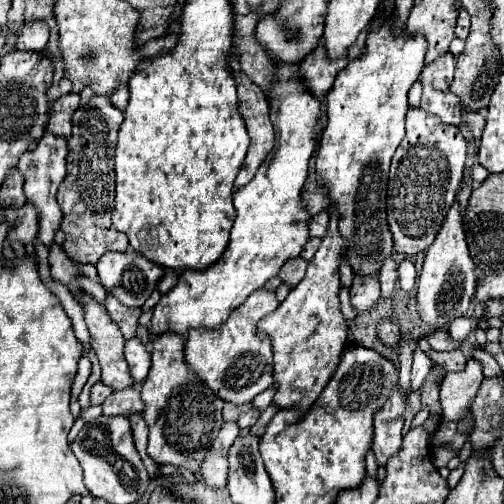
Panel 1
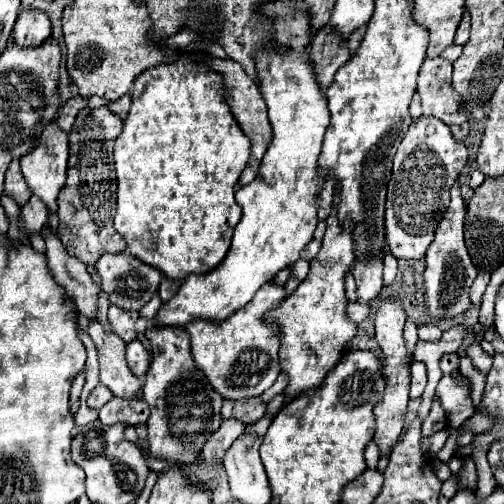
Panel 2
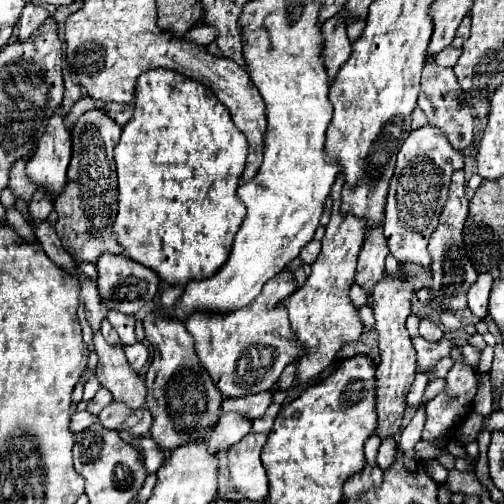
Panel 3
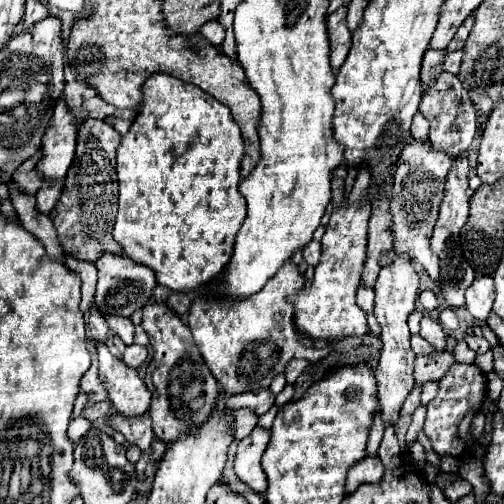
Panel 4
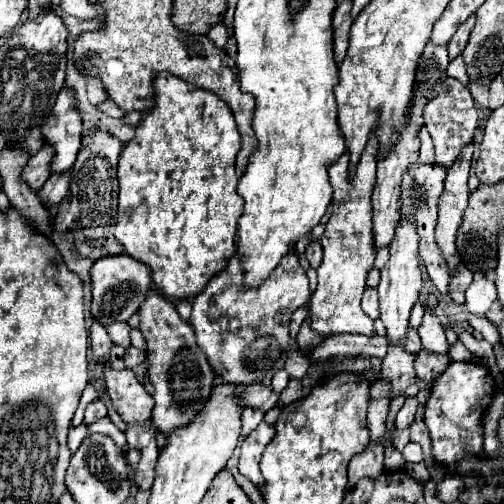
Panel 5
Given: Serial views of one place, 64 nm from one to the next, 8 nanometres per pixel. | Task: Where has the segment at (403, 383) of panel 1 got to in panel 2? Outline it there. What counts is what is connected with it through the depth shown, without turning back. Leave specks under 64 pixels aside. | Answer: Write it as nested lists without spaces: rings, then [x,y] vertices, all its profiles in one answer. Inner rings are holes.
[[[408,320],[408,322],[406,322],[406,326],[404,326],[404,340],[406,340],[406,348],[408,348],[410,356],[412,356],[412,352],[414,352],[414,348],[416,348],[416,342],[418,342],[416,324],[414,324],[412,320]]]

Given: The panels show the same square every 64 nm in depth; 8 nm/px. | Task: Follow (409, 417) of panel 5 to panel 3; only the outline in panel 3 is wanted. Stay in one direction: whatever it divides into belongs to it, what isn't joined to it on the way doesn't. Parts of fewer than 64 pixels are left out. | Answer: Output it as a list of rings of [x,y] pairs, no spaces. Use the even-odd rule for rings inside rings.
[[[416,372],[416,378],[414,378],[414,382],[412,382],[412,388],[410,388],[408,396],[406,396],[406,402],[408,402],[410,406],[418,406],[418,404],[420,404],[422,396],[424,396],[424,390],[426,390],[426,384],[428,384],[426,372]]]

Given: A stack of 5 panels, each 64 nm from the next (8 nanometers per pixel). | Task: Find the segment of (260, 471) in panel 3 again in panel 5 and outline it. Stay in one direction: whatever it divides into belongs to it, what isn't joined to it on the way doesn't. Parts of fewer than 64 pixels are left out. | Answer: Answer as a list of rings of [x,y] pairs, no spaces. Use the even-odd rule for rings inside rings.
[[[260,422],[258,428],[248,434],[240,446],[240,462],[238,462],[238,470],[242,476],[246,476],[250,482],[254,482],[254,486],[262,488],[264,486],[264,476],[258,468],[258,462],[260,462],[260,456],[264,452],[264,448],[268,446],[268,442],[272,440],[274,436],[274,426],[266,424],[266,422]]]

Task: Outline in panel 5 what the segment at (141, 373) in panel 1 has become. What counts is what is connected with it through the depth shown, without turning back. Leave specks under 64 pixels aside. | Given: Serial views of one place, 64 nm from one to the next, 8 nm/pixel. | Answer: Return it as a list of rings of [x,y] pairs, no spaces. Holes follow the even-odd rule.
[[[130,346],[130,348],[126,350],[126,354],[124,354],[124,364],[126,364],[128,368],[134,368],[134,366],[138,366],[138,364],[142,364],[142,362],[146,362],[146,352]]]

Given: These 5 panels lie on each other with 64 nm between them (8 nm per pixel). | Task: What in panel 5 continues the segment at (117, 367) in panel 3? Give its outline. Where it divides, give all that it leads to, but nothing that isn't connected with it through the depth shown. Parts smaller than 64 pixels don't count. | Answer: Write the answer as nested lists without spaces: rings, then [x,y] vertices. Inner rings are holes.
[[[104,362],[102,378],[106,382],[108,396],[112,398],[116,412],[126,424],[144,424],[150,420],[154,400],[130,368],[116,370],[110,362]]]

